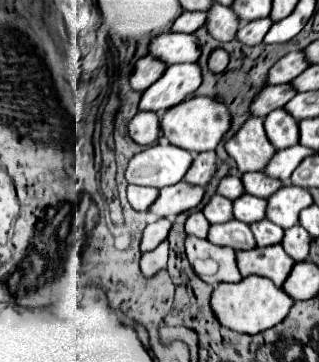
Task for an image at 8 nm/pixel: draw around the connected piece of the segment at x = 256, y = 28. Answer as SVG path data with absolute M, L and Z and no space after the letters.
M268 17L250 21L250 23L246 23L244 27L240 27L240 29L236 31L236 37L234 37L234 39L236 39L238 43L242 43L242 45L254 47L254 45L258 45L258 43L262 41L262 37L264 37L266 31L270 29L270 25L272 25L272 19L268 19Z

